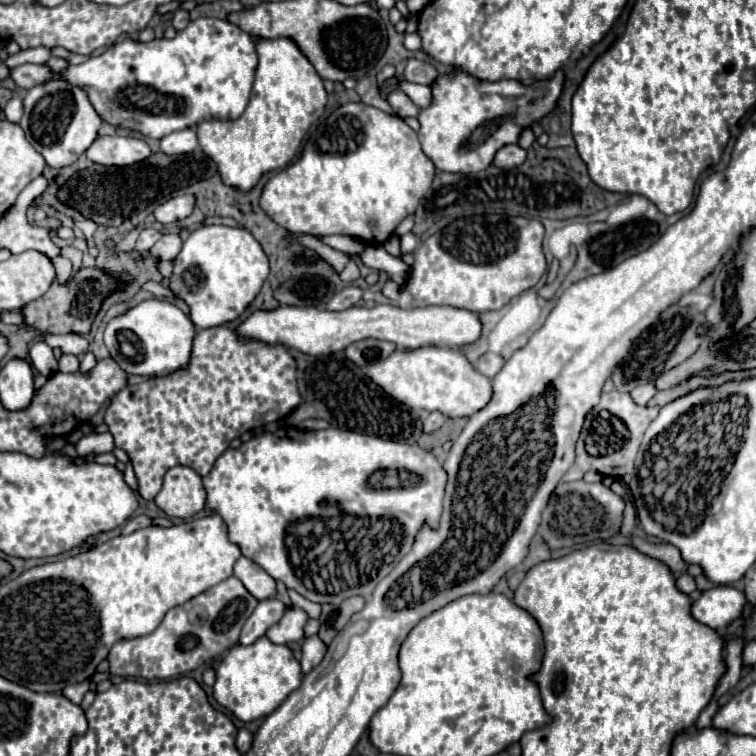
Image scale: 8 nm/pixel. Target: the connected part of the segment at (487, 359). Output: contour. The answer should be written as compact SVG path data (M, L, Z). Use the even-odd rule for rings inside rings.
M485 353L479 361L477 361L477 371L481 371L485 377L495 377L499 371L501 371L501 367L505 365L505 359L501 357L501 355L497 355L497 353Z

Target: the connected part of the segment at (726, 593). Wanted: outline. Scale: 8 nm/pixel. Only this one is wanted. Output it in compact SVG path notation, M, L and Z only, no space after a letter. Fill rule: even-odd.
M719 585L709 591L705 591L695 603L693 603L693 617L709 625L717 631L723 631L737 615L741 615L745 607L745 593L731 587L731 585Z

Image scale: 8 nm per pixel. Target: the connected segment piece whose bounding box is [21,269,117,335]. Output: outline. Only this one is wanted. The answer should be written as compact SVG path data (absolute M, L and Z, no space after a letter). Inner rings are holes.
M81 269L73 275L73 279L67 285L59 285L57 281L53 281L51 289L43 297L23 307L21 313L25 315L25 325L39 327L45 333L55 333L55 335L63 335L63 333L85 335L93 323L93 317L101 307L103 297L111 293L115 287L117 285L113 277L105 275L101 269Z

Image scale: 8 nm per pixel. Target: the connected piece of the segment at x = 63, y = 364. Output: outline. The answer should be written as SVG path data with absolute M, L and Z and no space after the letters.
M61 355L59 359L59 371L63 373L75 373L79 369L79 359L75 355Z

